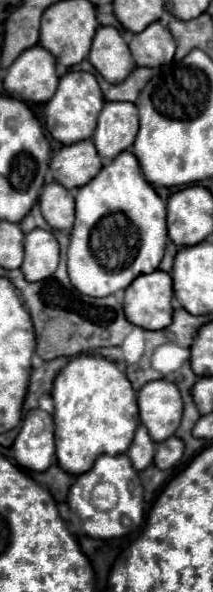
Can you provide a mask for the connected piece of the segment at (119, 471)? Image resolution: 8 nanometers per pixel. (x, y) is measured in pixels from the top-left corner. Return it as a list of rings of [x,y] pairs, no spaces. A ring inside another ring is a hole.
[[[125,453],[115,455],[115,457],[101,455],[87,473],[83,473],[75,479],[75,483],[69,489],[67,503],[69,503],[69,509],[75,513],[75,517],[81,521],[81,533],[87,535],[87,537],[115,539],[115,537],[123,537],[131,531],[137,531],[143,523],[143,489],[141,489],[141,481],[139,481],[139,475],[133,471],[133,465],[129,463],[129,457]],[[101,481],[107,481],[107,483],[115,485],[115,489],[119,491],[119,503],[111,511],[99,511],[91,503],[91,496],[94,496],[94,493],[99,493],[98,490],[109,489],[108,485],[97,485]]]

